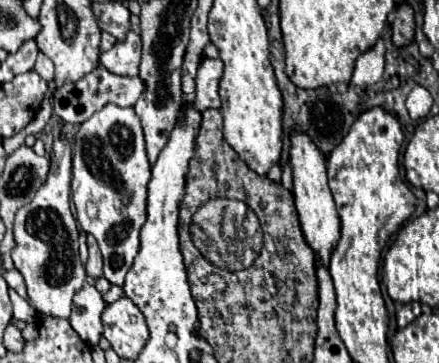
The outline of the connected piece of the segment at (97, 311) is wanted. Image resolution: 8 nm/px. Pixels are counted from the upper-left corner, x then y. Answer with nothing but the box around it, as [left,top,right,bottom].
[69,284,107,346]

